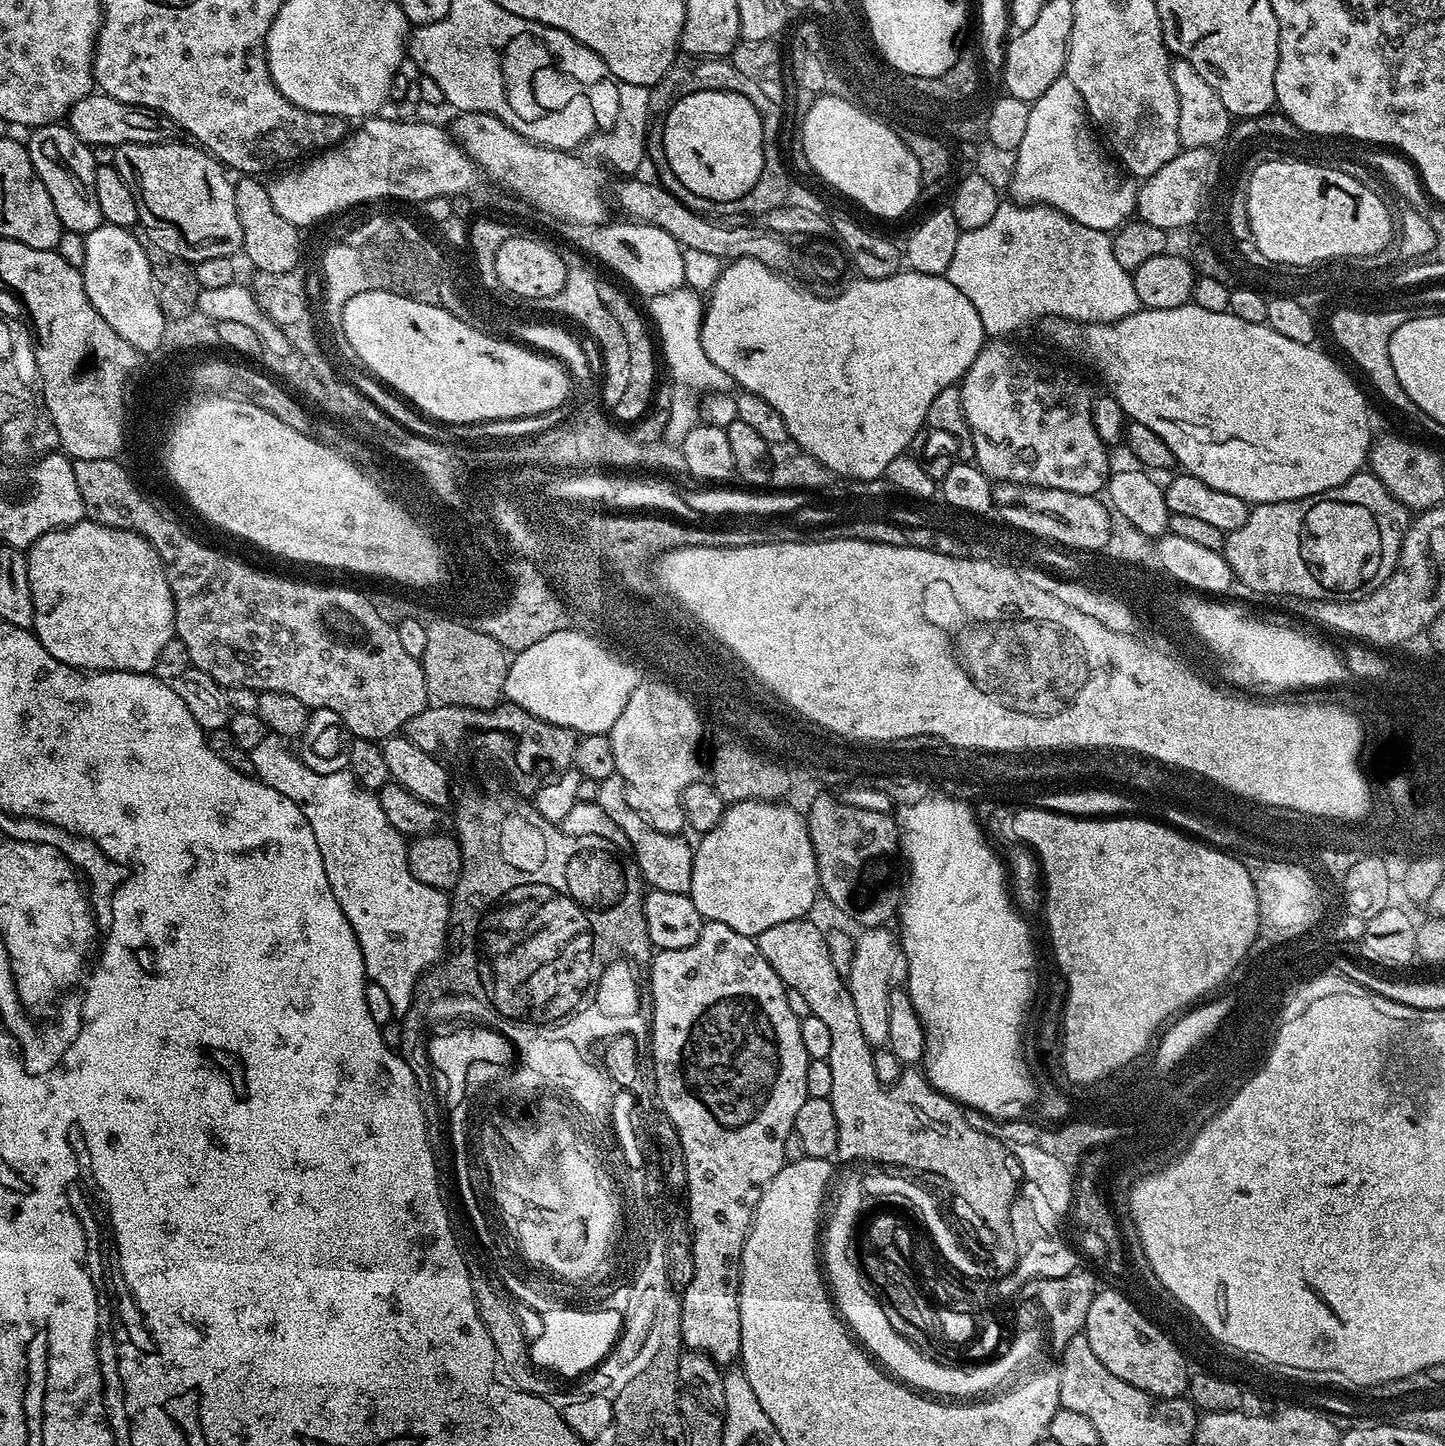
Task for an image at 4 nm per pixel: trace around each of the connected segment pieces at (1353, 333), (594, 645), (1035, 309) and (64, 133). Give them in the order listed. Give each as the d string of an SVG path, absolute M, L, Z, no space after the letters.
M1392 307L1392 316L1360 316L1360 312L1340 312L1336 316L1336 335L1339 337L1339 351L1348 348L1352 356L1364 365L1363 379L1368 379L1376 387L1376 392L1388 404L1393 404L1400 412L1408 416L1421 415L1420 408L1410 402L1406 390L1398 382L1398 374L1394 374L1394 366L1390 362L1390 338L1402 322L1410 319L1408 312L1403 312L1399 307Z
M587 631L556 632L511 657L504 683L505 697L534 718L545 720L580 736L611 733L618 714L636 689L638 677L632 664L623 664Z
M1001 202L998 210L994 210L994 218L990 218L986 226L960 233L958 246L954 246L954 258L950 258L946 273L949 282L958 286L966 298L970 298L989 337L1007 337L1007 332L1016 332L1026 327L1031 320L1039 322L1045 316L1061 316L1083 325L1113 324L1115 320L1141 311L1132 272L1122 267L1118 258L1114 258L1114 246L1109 233L1082 226L1046 204L1011 203Z
M64 122L33 128L29 136L32 137L26 140L26 147L30 162L34 162L34 170L38 178L42 178L42 186L46 186L46 191L50 193L50 202L54 202L54 210L58 210L58 218L64 229L87 234L104 224L98 194L94 191L97 166L91 147L80 141Z

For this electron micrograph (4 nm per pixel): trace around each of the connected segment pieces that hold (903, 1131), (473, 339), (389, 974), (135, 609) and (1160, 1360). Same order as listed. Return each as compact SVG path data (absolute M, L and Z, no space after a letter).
M807 918L802 920L791 920L790 922L778 922L778 926L770 926L770 930L762 930L762 934L755 937L758 950L762 954L762 958L766 958L766 962L770 962L770 966L774 966L774 970L778 974L778 978L783 982L785 988L798 990L798 994L802 994L802 998L806 998L806 1006L810 1006L812 1015L820 1019L830 1030L830 1054L827 1062L830 1066L830 1075L834 1086L832 1087L832 1095L830 1097L834 1106L834 1118L838 1118L838 1146L836 1147L836 1156L844 1160L872 1160L873 1163L880 1163L882 1160L895 1160L901 1163L917 1165L921 1168L931 1168L937 1172L948 1176L948 1180L952 1181L955 1189L964 1192L964 1196L968 1196L968 1204L972 1204L972 1208L976 1208L976 1212L980 1212L980 1216L984 1216L983 1220L988 1220L988 1224L992 1224L992 1228L996 1228L996 1232L1008 1232L1008 1200L1012 1200L1012 1180L1018 1175L1017 1165L1011 1153L1008 1152L1007 1146L1003 1145L998 1137L990 1137L982 1130L976 1130L970 1126L965 1109L957 1104L955 1100L951 1100L948 1096L943 1096L941 1092L937 1092L931 1084L928 1083L927 1075L920 1070L904 1070L900 1076L900 1081L893 1086L892 1092L888 1088L880 1085L880 1076L876 1073L876 1064L872 1061L874 1049L866 1042L866 1038L862 1038L862 1026L858 1022L858 1014L854 1010L854 998L850 998L850 990L848 989L845 977L838 974L838 970L834 970L834 962L830 959L830 950L826 950L826 942L819 932L818 926L814 926L814 922L810 922Z
M363 292L346 302L342 324L350 345L377 381L395 390L425 417L445 425L538 416L551 412L566 398L568 372L564 364L531 347L474 330L439 304L423 304L389 292Z
M275 734L264 735L262 742L258 742L258 746L254 746L254 750L250 753L251 771L254 773L256 779L261 780L263 784L270 786L274 790L278 790L278 794L286 794L286 798L290 798L302 810L306 822L310 822L310 830L314 830L314 838L318 841L318 850L322 850L322 862L326 866L326 878L330 878L330 890L334 894L334 898L338 898L338 906L342 906L342 914L346 914L346 918L356 935L356 941L362 952L364 975L371 983L382 986L382 991L390 997L390 1006L393 1013L403 1014L412 1002L412 996L415 994L416 984L420 978L433 967L431 964L438 963L445 955L448 943L449 897L441 889L434 886L426 886L426 882L418 882L418 878L414 878L414 874L408 865L408 844L405 837L401 836L398 830L394 830L394 826L390 826L390 822L386 822L386 814L382 814L380 797L377 793L369 792L368 789L362 787L351 771L345 770L335 772L335 774L318 774L314 770L310 770L310 766L306 766L301 762L299 755L292 753L291 756L284 749L284 744L285 741Z
M79 520L77 524L72 524L69 528L56 528L52 532L42 534L27 549L28 557L28 581L30 590L34 598L34 622L32 628L36 636L62 662L71 668L78 668L86 672L151 672L154 662L158 662L158 653L166 642L174 639L176 623L174 622L174 602L172 601L172 591L166 582L164 568L160 565L160 556L154 551L152 545L139 536L137 532L127 532L125 528L111 528L96 524L93 520Z
M1112 1288L1097 1291L1094 1302L1090 1302L1090 1314L1086 1314L1082 1333L1090 1342L1090 1350L1094 1350L1098 1362L1102 1362L1110 1374L1122 1378L1122 1382L1130 1382L1130 1386L1138 1386L1138 1390L1146 1390L1151 1396L1183 1397L1190 1368L1184 1365L1186 1356L1180 1344L1142 1315L1123 1291Z

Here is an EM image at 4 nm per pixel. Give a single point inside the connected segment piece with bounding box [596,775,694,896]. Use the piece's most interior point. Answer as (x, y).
(664, 859)

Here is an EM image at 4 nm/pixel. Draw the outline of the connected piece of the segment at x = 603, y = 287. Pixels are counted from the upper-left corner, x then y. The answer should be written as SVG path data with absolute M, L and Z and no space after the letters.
M606 278L598 279L598 295L601 296L606 310L610 310L610 314L614 314L614 319L618 321L618 326L622 326L622 335L626 337L626 347L630 350L630 379L626 385L626 394L622 394L622 402L614 405L614 412L616 412L617 416L615 416L615 419L620 422L625 422L624 420L639 422L648 413L648 409L652 407L654 397L658 391L658 385L656 385L658 348L654 343L654 336L650 331L650 324L646 319L645 313L641 309L640 313L636 309L635 302L627 296L629 293L619 283L616 284L611 284Z

